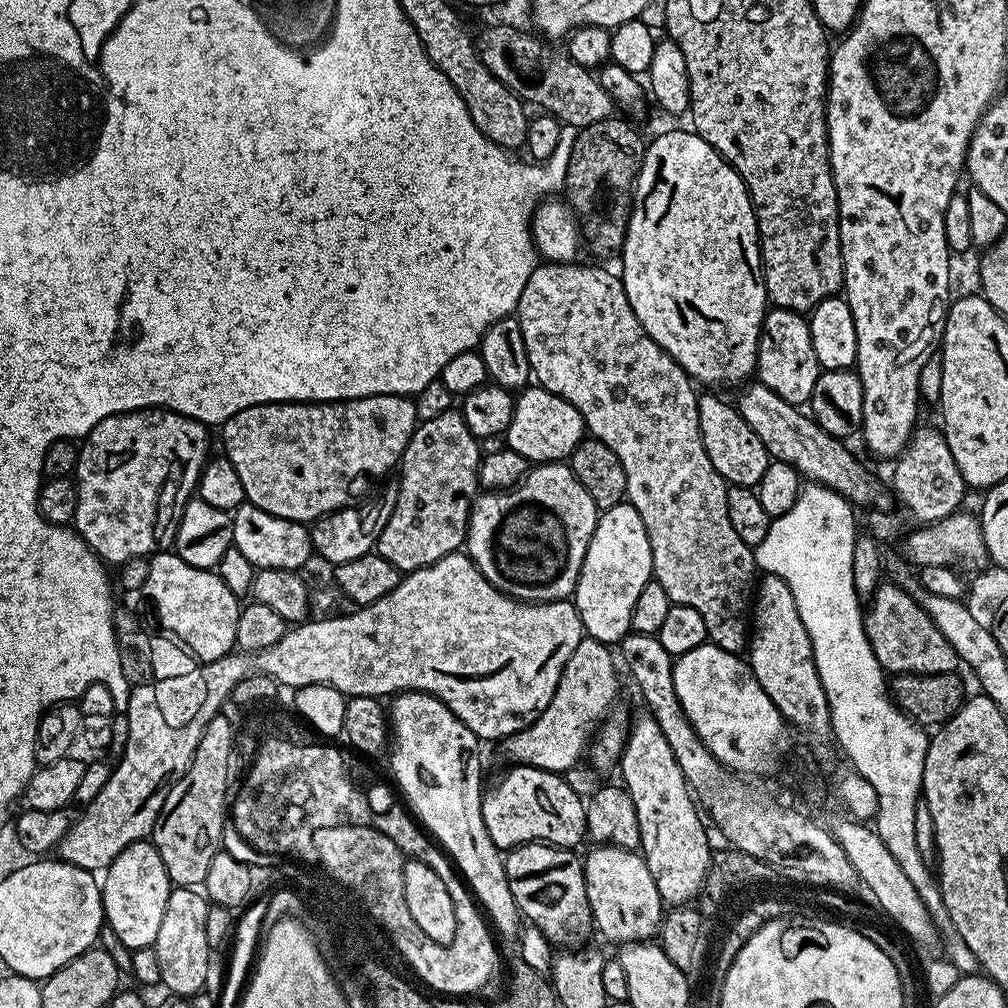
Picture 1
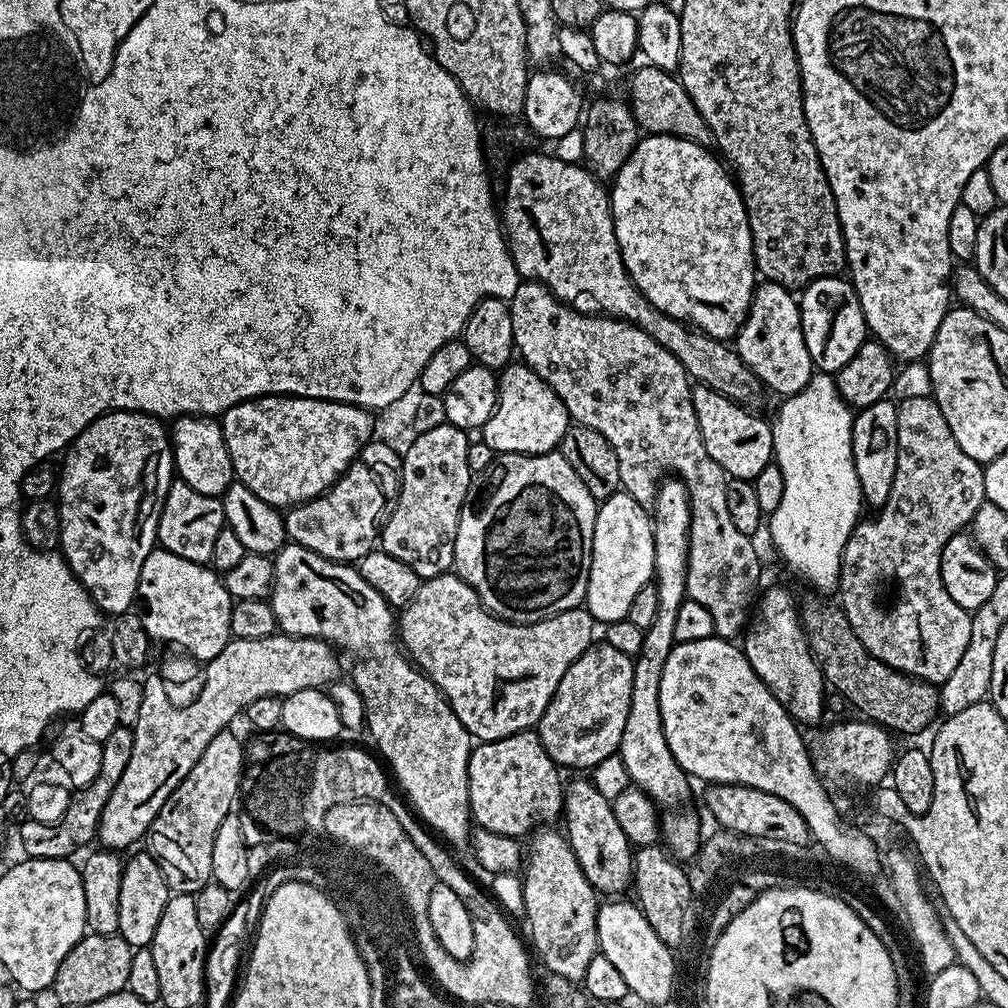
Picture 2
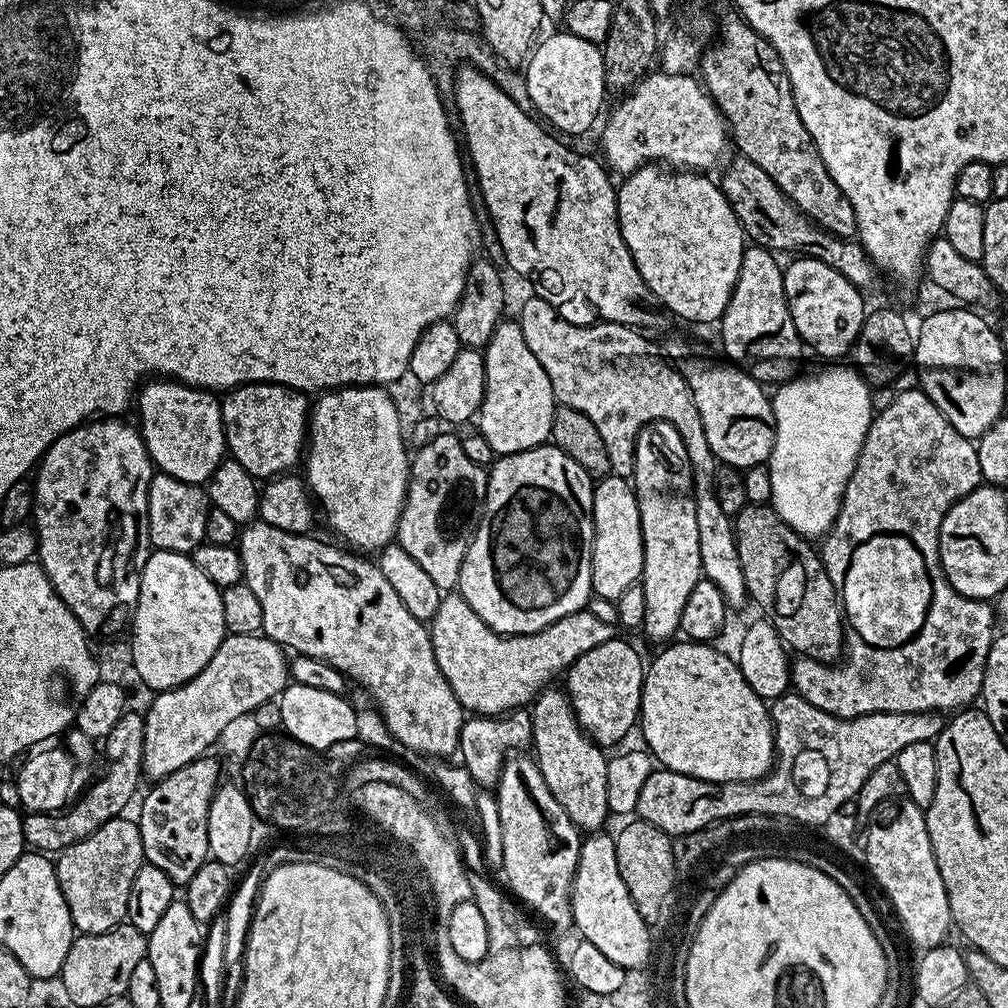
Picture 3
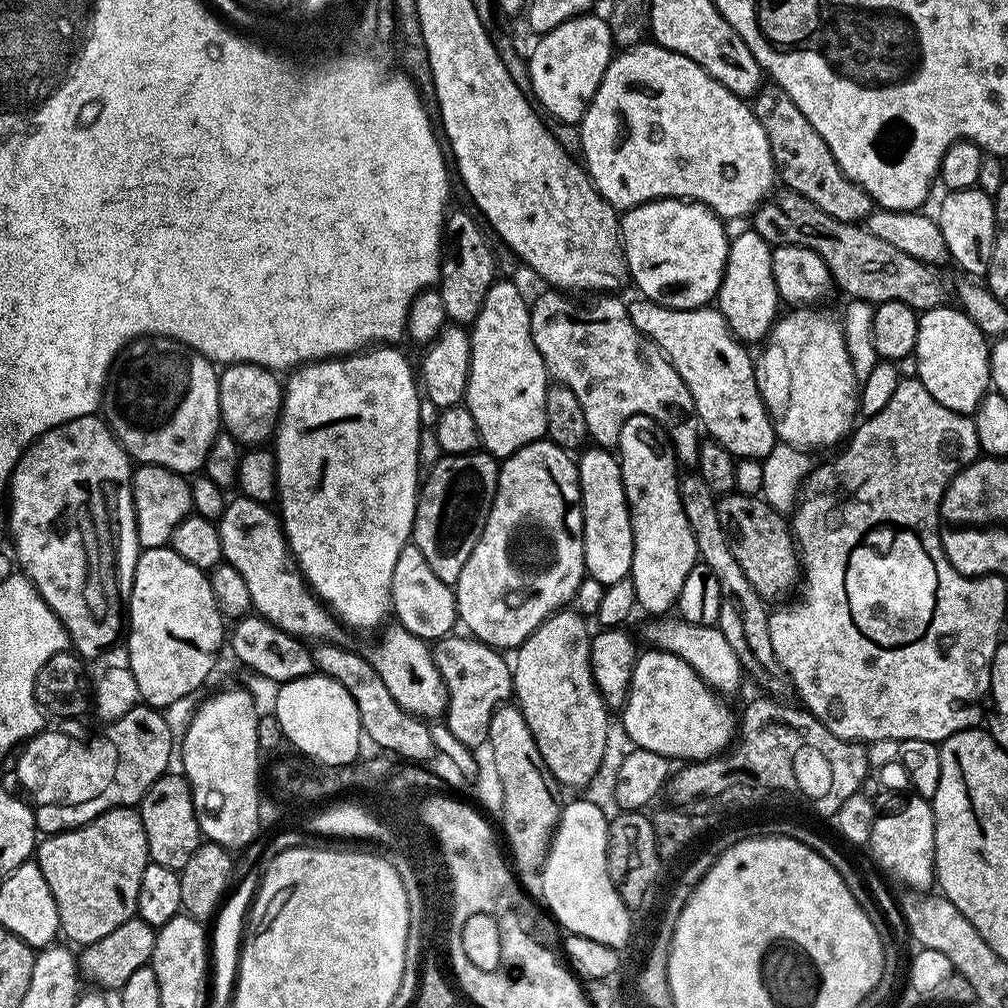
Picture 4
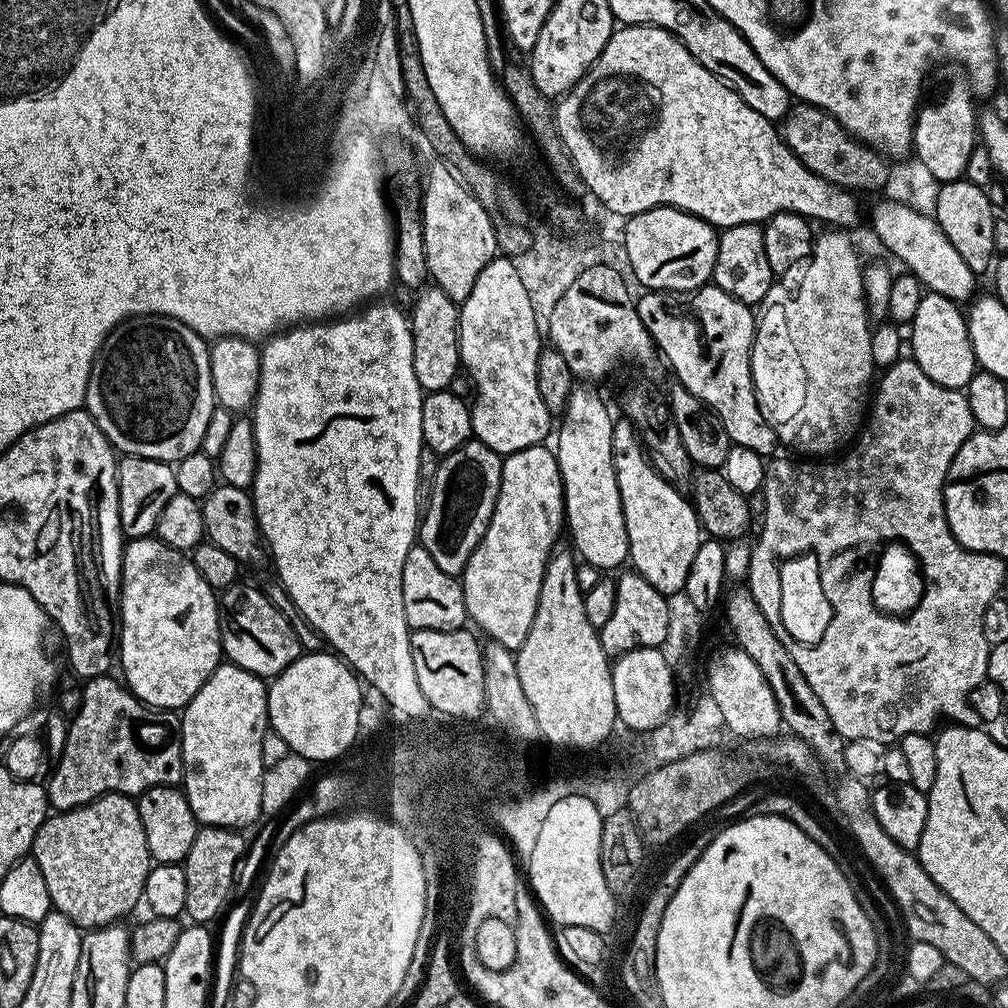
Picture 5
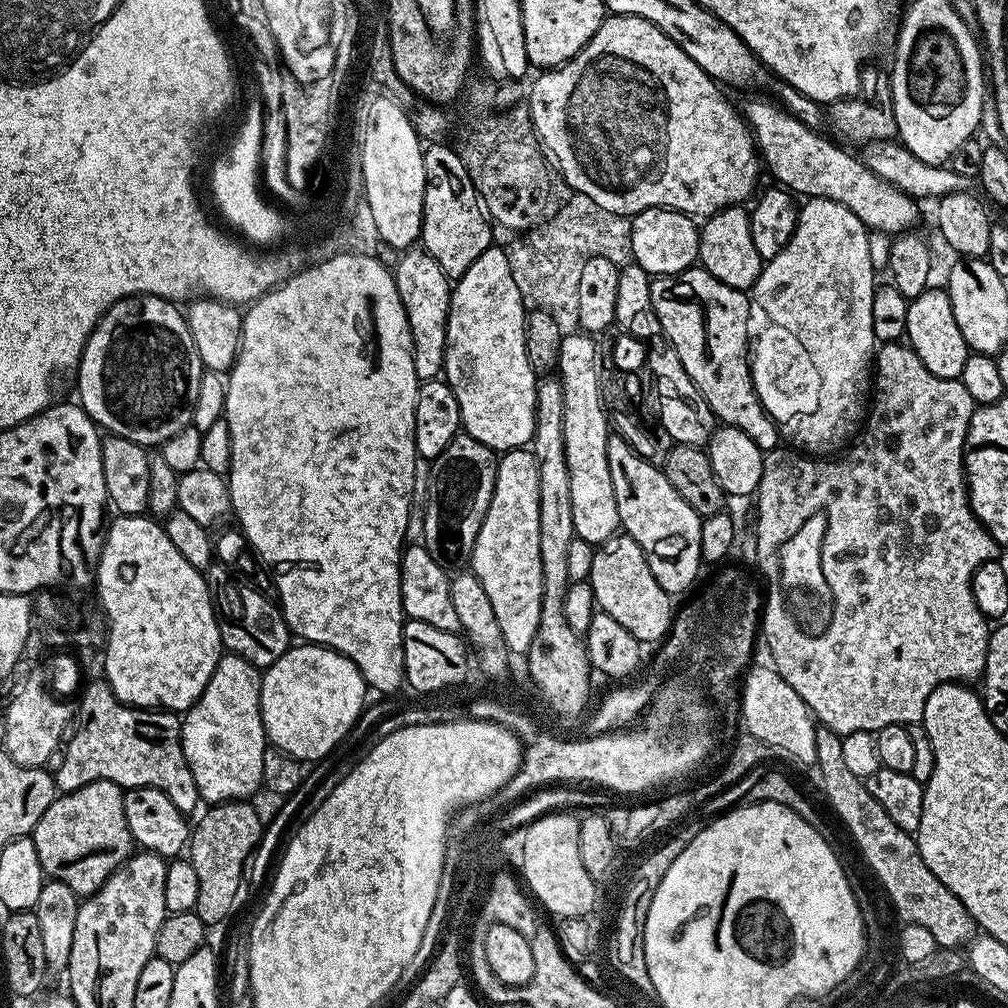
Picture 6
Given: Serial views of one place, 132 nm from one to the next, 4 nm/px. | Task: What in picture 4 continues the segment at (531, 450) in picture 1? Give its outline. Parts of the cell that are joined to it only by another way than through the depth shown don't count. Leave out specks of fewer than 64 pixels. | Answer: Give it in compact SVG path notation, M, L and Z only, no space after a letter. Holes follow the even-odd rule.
M497 279L482 302L478 318L470 326L472 357L466 406L478 422L483 451L507 458L527 444L546 436L546 390L550 383L547 366L534 346L530 330L530 306L518 294L511 279Z

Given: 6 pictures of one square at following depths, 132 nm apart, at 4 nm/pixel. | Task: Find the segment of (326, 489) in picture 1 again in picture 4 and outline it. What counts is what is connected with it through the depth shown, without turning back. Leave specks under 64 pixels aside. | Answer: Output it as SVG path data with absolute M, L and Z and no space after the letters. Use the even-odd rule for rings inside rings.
M230 364L219 373L220 423L241 446L264 446L273 439L284 402L282 380L271 368Z

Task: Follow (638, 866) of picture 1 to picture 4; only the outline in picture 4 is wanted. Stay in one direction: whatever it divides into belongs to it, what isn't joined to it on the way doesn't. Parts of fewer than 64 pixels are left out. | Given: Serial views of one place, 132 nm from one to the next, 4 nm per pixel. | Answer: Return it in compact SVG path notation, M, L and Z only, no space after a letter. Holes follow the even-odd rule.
M561 610L547 616L525 638L523 644L515 649L516 664L514 660L511 665L514 700L526 718L530 734L534 734L534 742L538 742L538 754L542 754L557 785L564 787L565 784L568 788L580 790L587 789L598 770L599 763L602 762L610 729L610 709L604 703L592 673L592 642L588 624L589 621L575 610Z

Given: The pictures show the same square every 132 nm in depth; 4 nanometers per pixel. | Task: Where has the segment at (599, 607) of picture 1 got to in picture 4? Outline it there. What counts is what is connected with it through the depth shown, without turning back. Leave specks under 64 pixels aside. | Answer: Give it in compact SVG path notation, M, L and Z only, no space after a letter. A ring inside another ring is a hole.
M588 446L579 453L580 505L584 519L584 570L605 586L629 579L634 558L632 519L622 486L619 459L609 449Z

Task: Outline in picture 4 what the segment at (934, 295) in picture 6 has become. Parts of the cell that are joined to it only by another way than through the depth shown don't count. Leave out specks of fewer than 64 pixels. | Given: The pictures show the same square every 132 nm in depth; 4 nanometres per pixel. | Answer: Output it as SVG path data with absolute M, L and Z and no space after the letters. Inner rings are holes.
M941 306L918 316L918 338L915 355L917 377L942 406L955 412L975 413L982 398L989 392L992 382L989 341L985 334L959 307Z

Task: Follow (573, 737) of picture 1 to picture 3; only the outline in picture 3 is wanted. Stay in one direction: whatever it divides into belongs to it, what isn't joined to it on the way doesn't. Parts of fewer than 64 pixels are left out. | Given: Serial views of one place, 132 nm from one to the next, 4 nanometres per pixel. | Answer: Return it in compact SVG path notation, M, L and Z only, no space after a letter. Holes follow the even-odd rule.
M614 638L610 642L602 642L598 646L594 646L594 650L586 650L566 669L568 700L572 703L576 721L580 723L580 727L587 732L594 743L601 746L616 744L619 740L627 738L628 731L632 727L634 729L637 727L640 714L640 699L644 693L645 671L645 661L640 661L635 646L627 644L626 641L620 640L620 638Z

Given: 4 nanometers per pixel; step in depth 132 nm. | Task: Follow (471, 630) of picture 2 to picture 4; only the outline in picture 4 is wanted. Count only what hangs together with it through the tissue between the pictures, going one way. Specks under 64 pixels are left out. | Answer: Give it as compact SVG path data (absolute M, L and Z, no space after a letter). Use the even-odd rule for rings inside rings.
M668 614L663 618L645 619L640 628L639 639L645 640L645 645L655 646L661 652L669 652L686 661L710 687L721 694L736 692L740 688L742 665L734 646L726 642L726 634L718 626L694 626L690 622L681 620L675 615Z

